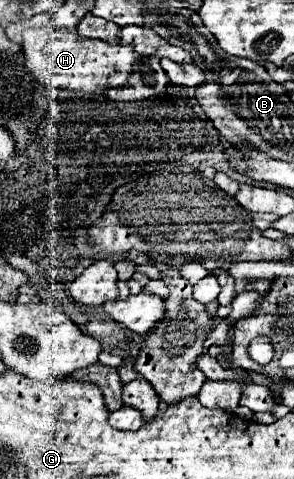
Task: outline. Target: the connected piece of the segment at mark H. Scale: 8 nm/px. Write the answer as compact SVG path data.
M54 24L46 28L28 28L22 34L22 50L28 72L48 88L70 88L86 94L100 94L112 86L124 86L136 52L130 44L110 44L94 38L84 38L76 30L58 28Z

